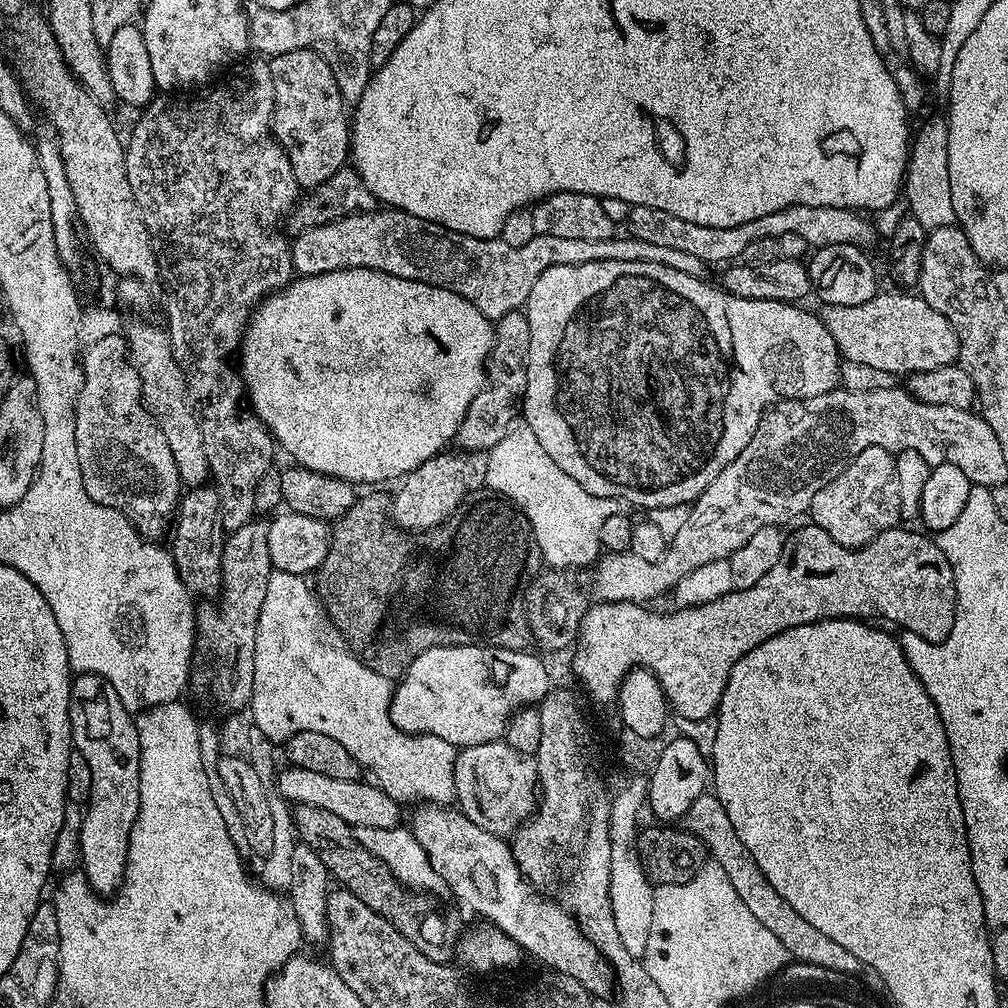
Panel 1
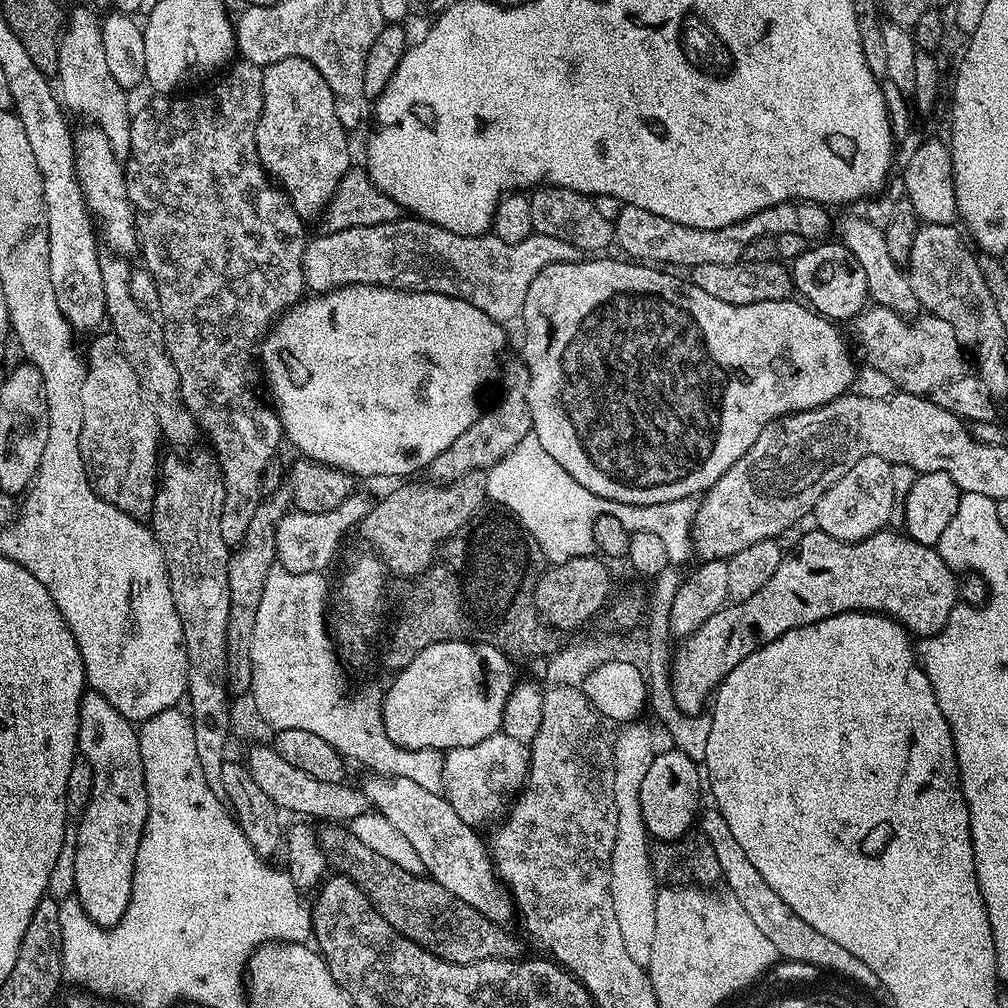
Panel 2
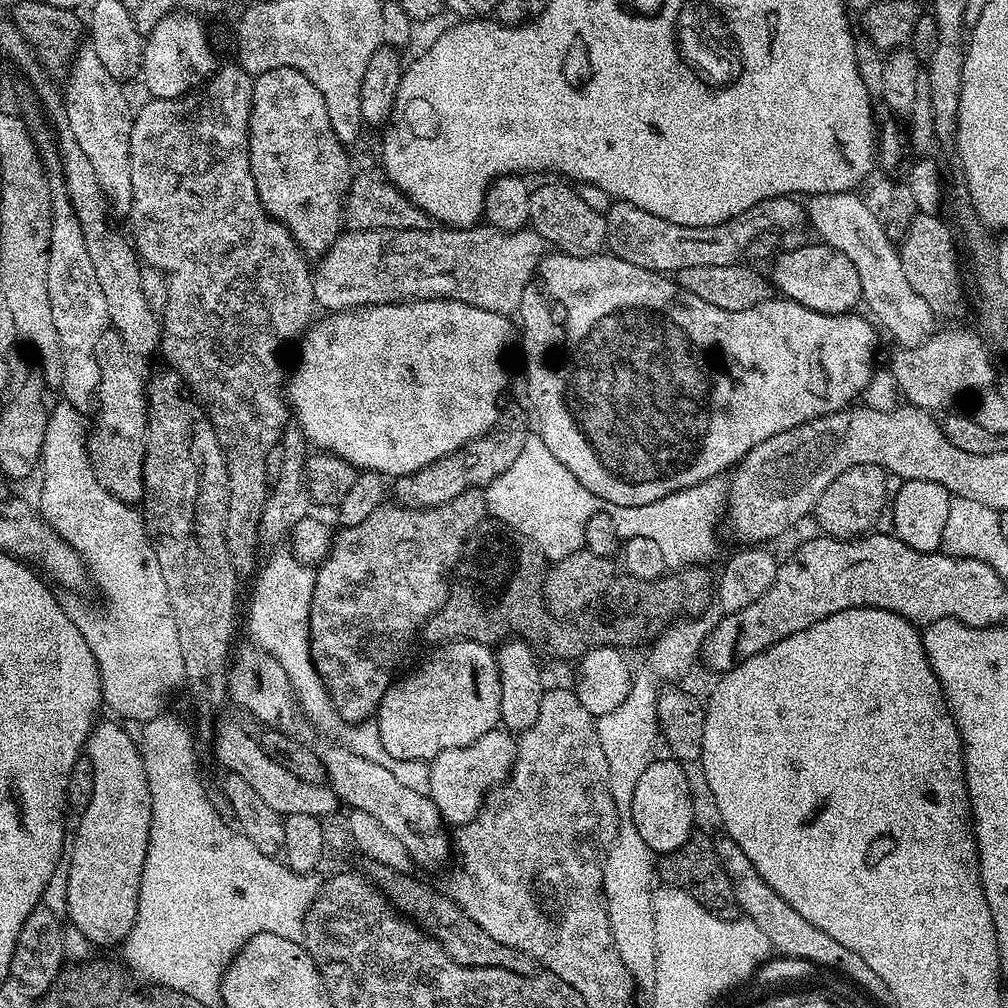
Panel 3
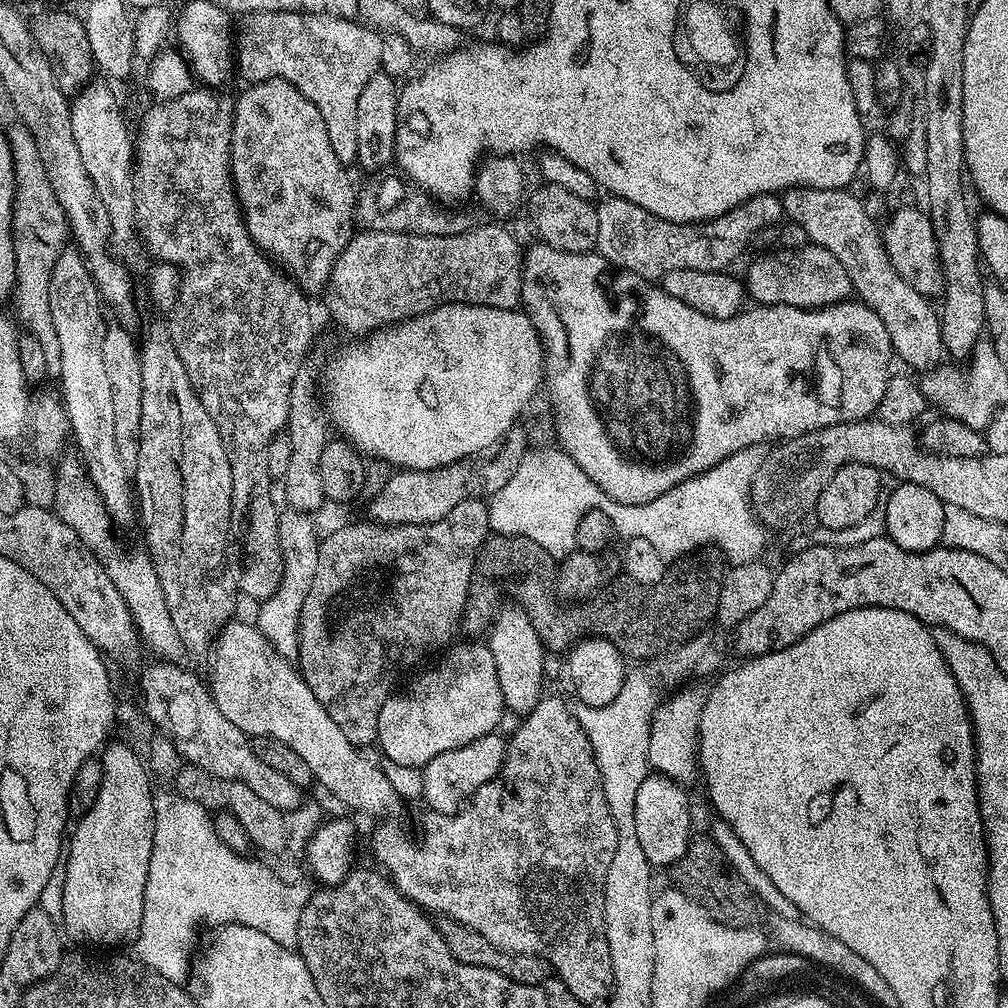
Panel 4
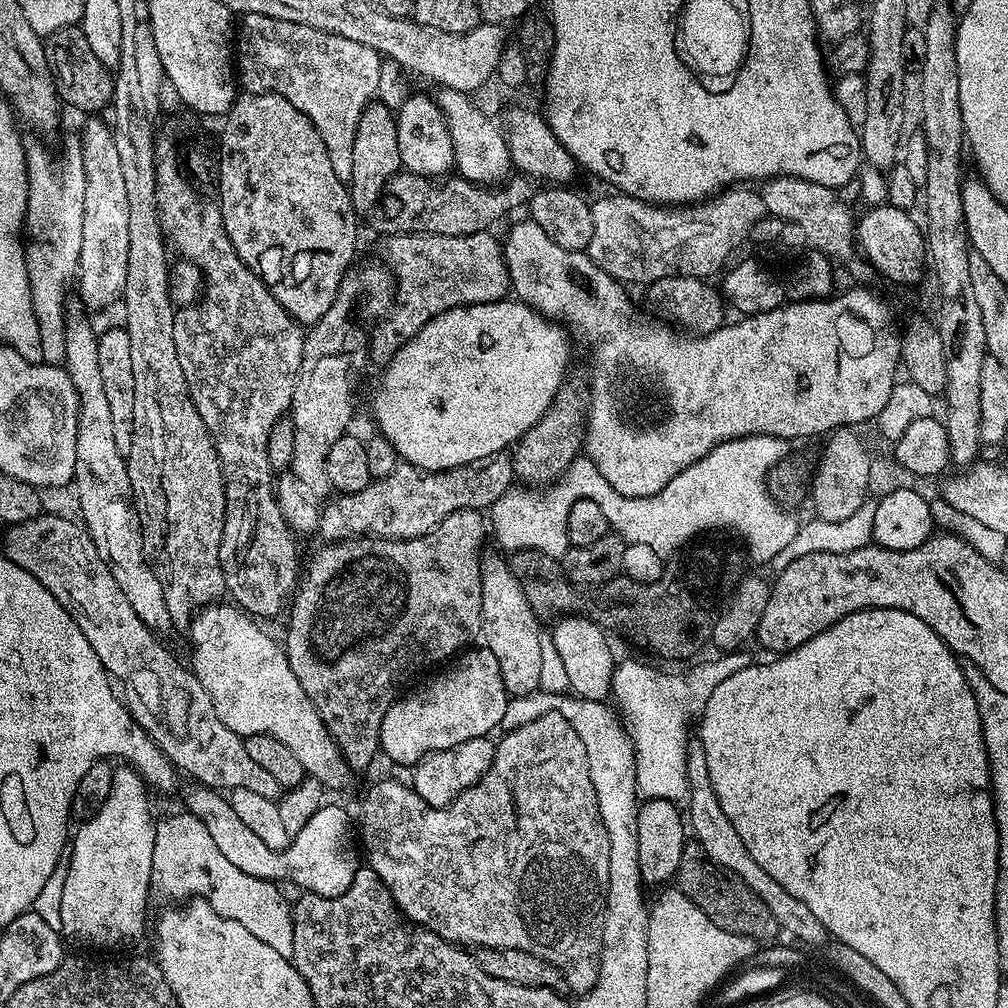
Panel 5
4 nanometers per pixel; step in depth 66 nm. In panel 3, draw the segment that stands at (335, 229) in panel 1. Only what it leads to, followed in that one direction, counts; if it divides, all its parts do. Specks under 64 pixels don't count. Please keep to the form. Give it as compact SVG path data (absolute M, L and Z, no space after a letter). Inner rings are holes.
M429 226L426 230L341 231L327 252L319 257L312 272L314 298L329 313L367 308L370 304L402 304L410 300L457 300L494 314L511 317L519 313L522 294L536 275L536 268L546 255L544 239L531 230L503 232L497 228L449 228Z

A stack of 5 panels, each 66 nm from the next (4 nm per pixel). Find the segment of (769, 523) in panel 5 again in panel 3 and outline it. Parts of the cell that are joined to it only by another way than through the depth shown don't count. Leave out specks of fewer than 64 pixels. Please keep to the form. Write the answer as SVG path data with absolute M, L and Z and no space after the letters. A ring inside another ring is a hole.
M720 478L707 480L686 490L666 494L666 498L658 498L658 502L646 502L646 506L604 504L602 508L602 502L595 496L592 499L592 513L598 514L603 510L610 514L621 541L650 538L658 542L665 569L688 568L691 564L704 566L716 552L716 523L719 520L721 523L726 508L726 484L722 481Z

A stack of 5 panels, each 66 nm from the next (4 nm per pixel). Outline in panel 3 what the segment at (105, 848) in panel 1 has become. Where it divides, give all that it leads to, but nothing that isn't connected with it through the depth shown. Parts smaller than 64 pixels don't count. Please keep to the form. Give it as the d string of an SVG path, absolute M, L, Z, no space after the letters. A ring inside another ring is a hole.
M115 719L104 720L93 727L88 735L86 758L94 766L94 794L90 806L79 813L76 837L71 837L70 851L66 856L66 867L70 883L66 885L66 913L71 927L78 929L88 939L89 945L123 945L134 926L138 914L138 890L142 882L142 866L146 862L146 850L150 842L150 822L152 821L152 799L146 778L146 766L142 762L140 745L127 732L123 723Z

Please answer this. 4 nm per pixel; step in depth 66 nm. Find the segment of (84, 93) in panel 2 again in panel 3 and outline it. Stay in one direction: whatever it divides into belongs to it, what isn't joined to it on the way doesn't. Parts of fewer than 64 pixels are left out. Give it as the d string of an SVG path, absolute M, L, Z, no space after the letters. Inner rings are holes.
M81 46L74 54L72 65L62 84L64 109L68 119L70 134L82 146L82 154L90 158L94 174L113 209L124 214L132 211L132 187L130 186L130 130L133 109L128 109L125 85L110 78L106 65L98 59L98 54L90 46Z

